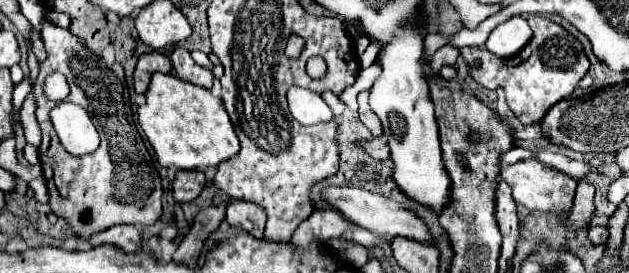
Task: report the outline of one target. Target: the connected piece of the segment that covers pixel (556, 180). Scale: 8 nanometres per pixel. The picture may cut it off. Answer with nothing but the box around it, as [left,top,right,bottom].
[500,158,576,216]

